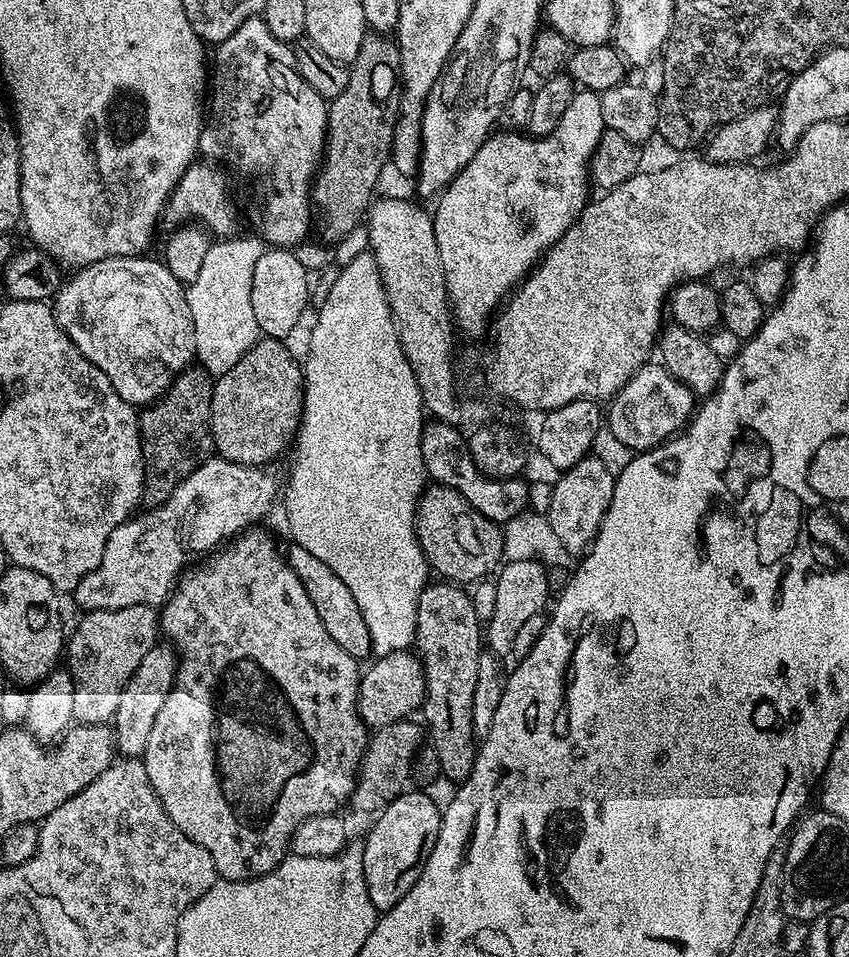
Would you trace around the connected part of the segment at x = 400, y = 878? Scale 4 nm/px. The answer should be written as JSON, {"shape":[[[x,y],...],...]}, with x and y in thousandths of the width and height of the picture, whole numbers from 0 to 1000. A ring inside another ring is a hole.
{"shape":[[[478,825],[464,838],[459,838],[451,848],[442,854],[433,875],[426,878],[429,896],[429,916],[436,943],[441,943],[444,954],[457,953],[492,922],[511,880],[516,880],[519,841],[514,841],[499,825]]]}

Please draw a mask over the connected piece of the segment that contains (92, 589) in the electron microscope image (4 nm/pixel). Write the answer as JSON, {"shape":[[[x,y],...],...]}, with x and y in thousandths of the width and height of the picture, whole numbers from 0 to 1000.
{"shape":[[[263,479],[241,481],[207,509],[205,516],[200,516],[193,527],[176,530],[171,539],[157,538],[130,554],[130,562],[125,562],[125,575],[120,575],[120,587],[115,587],[115,591],[111,591],[111,596],[106,596],[106,600],[92,608],[87,620],[91,633],[102,641],[143,637],[144,634],[168,631],[192,632],[203,622],[203,615],[213,605],[214,599],[223,592],[220,589],[225,581],[244,582],[253,578],[260,571],[277,564],[284,556],[305,549],[306,542],[319,533],[320,526],[324,522],[326,526],[325,502],[316,492],[311,487],[277,485]]]}

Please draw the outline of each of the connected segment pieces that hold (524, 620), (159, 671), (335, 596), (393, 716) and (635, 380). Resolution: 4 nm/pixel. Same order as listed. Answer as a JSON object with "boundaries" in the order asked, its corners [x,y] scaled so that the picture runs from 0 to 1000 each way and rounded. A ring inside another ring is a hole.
{"boundaries":[[[[635,585],[597,586],[588,595],[582,609],[585,619],[583,622],[582,642],[572,650],[570,667],[574,678],[576,675],[578,678],[576,680],[581,684],[592,688],[591,685],[604,677],[615,658],[640,637],[641,630],[643,630],[642,635],[647,630],[645,594],[636,588]]],[[[185,671],[179,678],[168,684],[167,692],[153,705],[140,730],[134,751],[137,767],[137,785],[146,792],[168,791],[172,775],[177,775],[177,762],[181,760],[181,750],[186,750],[186,742],[196,738],[196,729],[207,712],[210,682],[201,673]]],[[[345,567],[337,577],[337,584],[351,600],[351,608],[360,612],[360,621],[365,621],[365,629],[370,629],[370,637],[375,637],[375,646],[379,646],[379,654],[384,654],[384,662],[408,679],[422,692],[429,692],[439,684],[438,672],[436,671],[436,657],[431,654],[431,646],[426,646],[426,637],[422,637],[422,629],[417,629],[417,621],[412,621],[412,612],[384,591],[384,587],[375,587],[365,575]]],[[[489,680],[465,681],[458,685],[450,685],[439,689],[432,697],[428,699],[424,708],[419,740],[424,744],[424,753],[435,762],[459,759],[464,754],[484,749],[485,743],[489,740],[491,743],[498,737],[502,721],[499,696]]],[[[776,378],[759,380],[744,394],[720,415],[714,426],[714,447],[735,468],[746,468],[746,473],[764,472],[783,464],[786,460],[806,450],[815,432],[822,425],[822,418],[814,406],[799,395],[794,395]]]]}

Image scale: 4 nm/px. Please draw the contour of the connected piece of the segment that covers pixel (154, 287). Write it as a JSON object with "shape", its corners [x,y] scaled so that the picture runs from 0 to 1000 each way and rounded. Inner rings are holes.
{"shape":[[[178,266],[168,268],[135,268],[134,270],[125,270],[117,272],[110,276],[101,277],[100,280],[86,283],[85,288],[74,294],[69,305],[64,310],[61,318],[61,326],[66,329],[68,341],[82,353],[82,357],[87,357],[87,362],[92,362],[92,366],[97,366],[97,370],[106,377],[111,378],[111,382],[115,382],[115,387],[120,387],[120,391],[125,391],[125,395],[130,395],[130,399],[134,403],[134,408],[139,408],[139,412],[150,422],[157,424],[173,424],[180,418],[188,417],[198,404],[207,397],[208,393],[223,383],[232,375],[231,373],[231,355],[229,349],[229,336],[224,328],[224,320],[220,318],[218,309],[218,298],[212,296],[210,290],[205,290],[205,286],[200,286],[198,279],[193,277],[192,271],[184,270],[178,272]]]}

